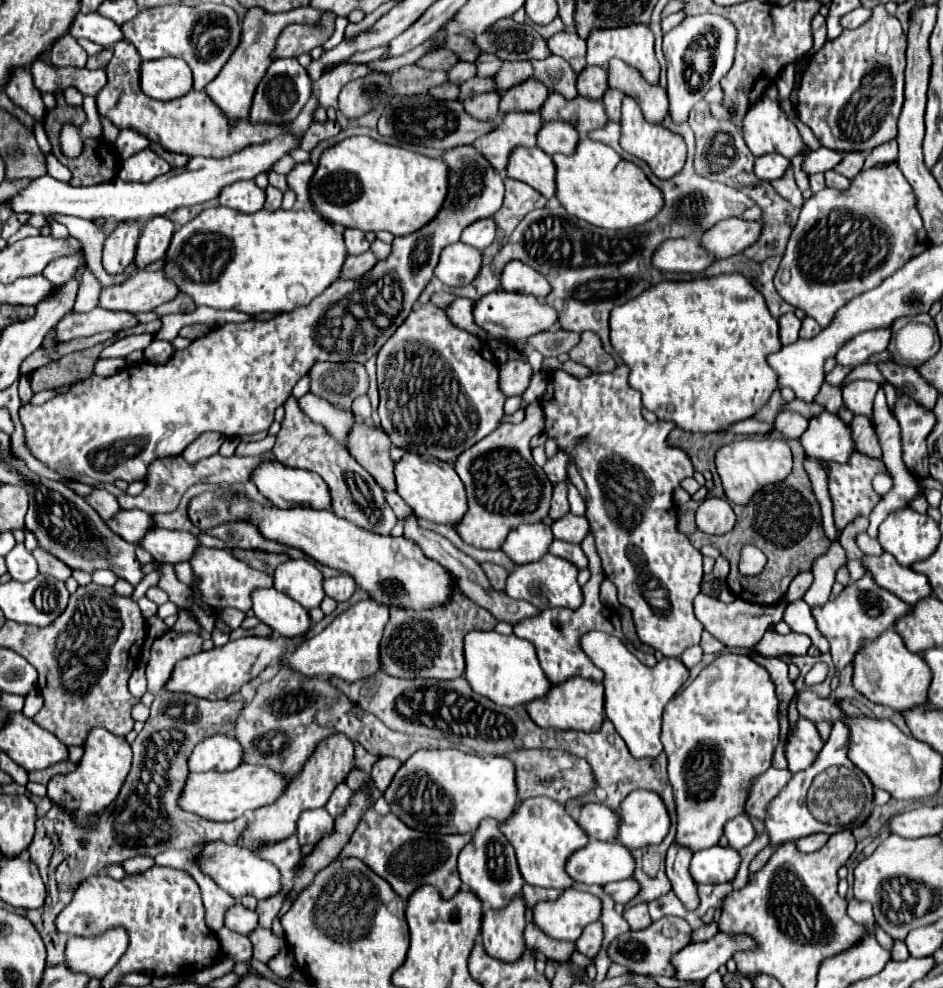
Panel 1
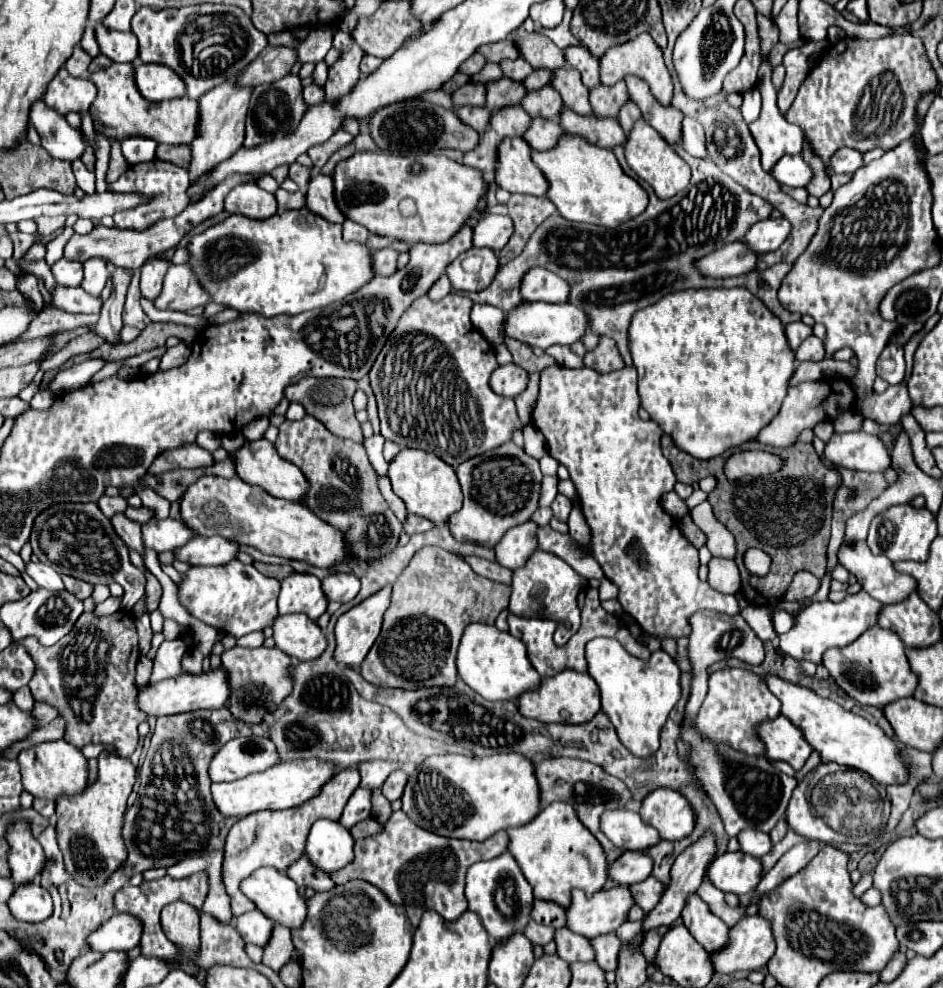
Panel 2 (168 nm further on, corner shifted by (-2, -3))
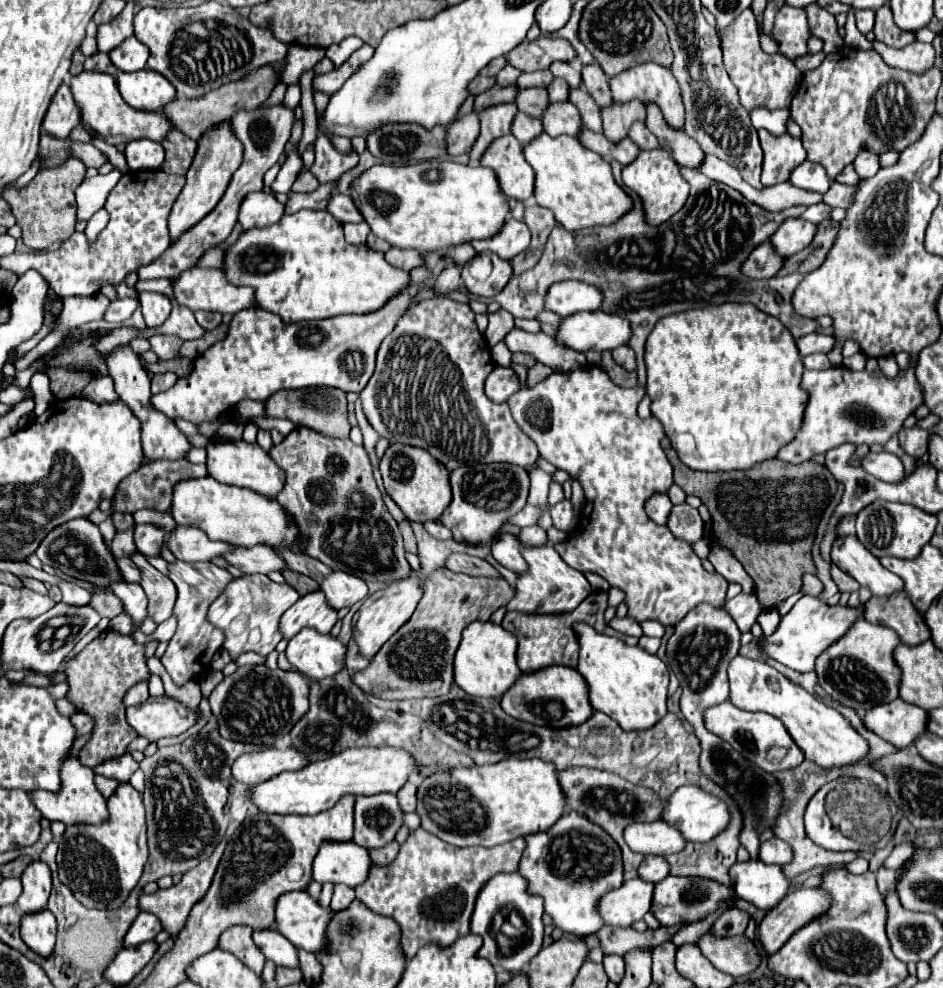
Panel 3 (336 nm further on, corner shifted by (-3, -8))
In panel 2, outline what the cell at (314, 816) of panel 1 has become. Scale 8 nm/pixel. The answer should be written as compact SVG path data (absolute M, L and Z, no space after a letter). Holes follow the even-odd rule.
M318 820L308 834L306 856L314 868L332 874L354 860L354 838L340 822Z

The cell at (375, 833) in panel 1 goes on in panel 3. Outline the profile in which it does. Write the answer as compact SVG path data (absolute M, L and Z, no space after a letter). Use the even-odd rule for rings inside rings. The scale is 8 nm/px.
M415 829L415 831L409 831L409 837L399 847L397 857L389 865L371 863L371 875L367 875L365 883L355 887L355 893L357 893L357 899L361 903L365 903L371 911L375 911L379 915L393 917L401 925L401 929L403 929L401 947L403 947L405 957L411 959L417 953L417 949L423 947L425 943L429 943L431 939L437 941L443 947L449 947L459 935L467 935L469 933L471 913L473 913L473 903L475 903L475 897L477 897L479 889L495 873L517 871L523 849L525 849L525 839L523 837L513 839L509 843L503 843L503 845L489 847L489 849L487 847L459 849L455 845L443 843L441 839L437 839L435 835L431 835L423 829Z

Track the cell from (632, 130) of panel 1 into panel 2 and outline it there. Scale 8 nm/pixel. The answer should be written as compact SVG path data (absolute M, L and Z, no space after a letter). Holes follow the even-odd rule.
M638 120L632 128L632 132L628 134L628 142L626 142L626 162L628 166L642 178L646 180L658 198L668 200L674 194L678 194L680 190L684 190L690 182L690 166L678 158L678 154L672 150L672 146L646 122L646 120Z

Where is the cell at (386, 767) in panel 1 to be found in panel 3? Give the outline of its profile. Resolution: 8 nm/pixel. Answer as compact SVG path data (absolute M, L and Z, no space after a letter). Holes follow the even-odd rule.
M407 781L407 787L403 787L403 791L397 791L397 799L399 799L399 807L403 811L415 811L415 803L417 803L417 785Z

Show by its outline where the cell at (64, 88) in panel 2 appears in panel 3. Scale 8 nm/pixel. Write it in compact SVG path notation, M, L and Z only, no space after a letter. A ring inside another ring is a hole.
M63 83L49 109L47 109L47 115L43 119L43 129L53 135L53 137L59 137L59 139L65 139L73 127L77 127L81 123L81 111L79 111L79 105L75 103L73 95L71 95L71 89L67 83Z

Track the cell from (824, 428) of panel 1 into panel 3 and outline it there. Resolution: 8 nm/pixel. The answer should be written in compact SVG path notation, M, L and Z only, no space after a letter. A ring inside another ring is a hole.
M869 451L859 463L861 463L861 469L865 469L869 475L887 483L899 483L905 477L899 457L889 451L881 451L881 453Z

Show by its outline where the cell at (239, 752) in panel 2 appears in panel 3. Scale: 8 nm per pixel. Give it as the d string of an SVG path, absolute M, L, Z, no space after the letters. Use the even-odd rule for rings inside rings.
M267 747L261 751L245 753L239 759L235 759L235 763L231 767L231 775L239 783L255 785L255 783L263 783L283 771L297 771L297 769L305 767L307 763L309 763L309 759L293 747L289 747L289 749Z

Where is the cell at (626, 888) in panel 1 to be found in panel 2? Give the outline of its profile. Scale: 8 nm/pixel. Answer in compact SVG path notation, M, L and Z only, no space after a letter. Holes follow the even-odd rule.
M650 876L650 878L646 878L646 880L642 880L642 882L634 884L634 886L630 886L630 890L634 894L636 904L644 912L650 912L660 902L660 896L666 890L666 884L660 882L660 880L656 880L654 876Z

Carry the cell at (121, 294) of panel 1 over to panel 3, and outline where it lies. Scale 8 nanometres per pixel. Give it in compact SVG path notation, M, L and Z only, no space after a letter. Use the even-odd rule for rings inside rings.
M187 269L179 279L171 279L173 297L181 307L187 307L191 311L217 311L217 313L231 313L235 315L241 309L249 309L255 305L253 289L251 287L235 287L227 283L225 273L221 269Z

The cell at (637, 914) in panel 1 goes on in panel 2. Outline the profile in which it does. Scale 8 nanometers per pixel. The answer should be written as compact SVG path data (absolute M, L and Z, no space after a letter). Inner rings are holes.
M660 926L658 930L646 934L646 938L644 938L644 942L642 942L642 952L644 952L644 958L646 958L648 964L654 964L654 956L656 956L656 952L658 952L662 934L666 934L666 930Z

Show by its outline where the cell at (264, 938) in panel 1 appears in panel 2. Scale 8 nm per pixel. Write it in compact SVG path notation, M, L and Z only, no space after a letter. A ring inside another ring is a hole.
M276 924L272 938L270 938L268 946L264 948L262 964L280 972L280 968L290 960L292 950L294 950L294 944L292 944L292 938L290 938L290 930Z

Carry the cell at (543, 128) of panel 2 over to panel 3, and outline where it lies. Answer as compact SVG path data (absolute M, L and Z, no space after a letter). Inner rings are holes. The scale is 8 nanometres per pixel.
M517 113L511 131L513 131L513 135L517 137L517 141L519 141L521 145L527 145L531 139L535 139L535 137L539 137L539 135L543 133L541 119L529 117L529 115L525 115L525 113Z

